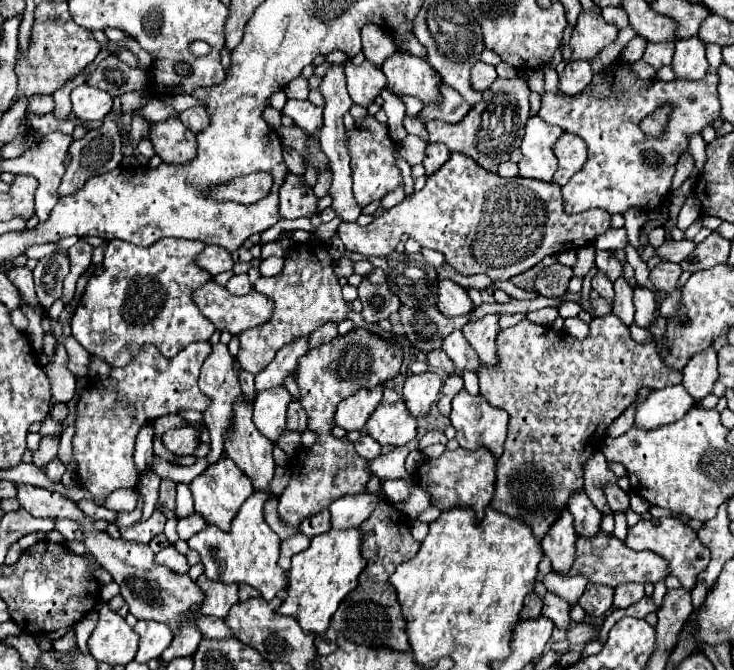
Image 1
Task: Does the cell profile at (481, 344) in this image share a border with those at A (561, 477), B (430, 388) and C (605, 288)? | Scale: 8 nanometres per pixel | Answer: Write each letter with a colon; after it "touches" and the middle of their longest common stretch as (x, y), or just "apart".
A: touches (496, 352)
B: apart
C: apart

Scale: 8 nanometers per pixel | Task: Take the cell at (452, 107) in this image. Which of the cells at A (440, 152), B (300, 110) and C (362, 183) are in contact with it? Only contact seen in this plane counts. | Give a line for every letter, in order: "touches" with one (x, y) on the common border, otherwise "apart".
A: apart
B: apart
C: apart

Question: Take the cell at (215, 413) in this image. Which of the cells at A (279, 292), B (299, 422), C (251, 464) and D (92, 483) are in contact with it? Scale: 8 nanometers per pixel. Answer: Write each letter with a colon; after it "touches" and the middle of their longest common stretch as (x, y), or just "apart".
A: touches (233, 368)
B: apart
C: touches (232, 423)
D: touches (198, 381)

